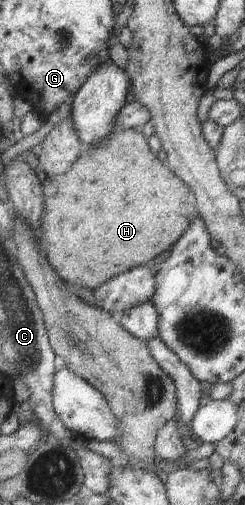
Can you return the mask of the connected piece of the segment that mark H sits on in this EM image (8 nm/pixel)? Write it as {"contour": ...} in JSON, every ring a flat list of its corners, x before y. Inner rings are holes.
{"contour":[[114,128,114,134,110,136,108,144,92,144,87,146,84,154,76,160,74,166,66,172,58,176,46,176,43,182,44,198,44,216,42,216,42,244,44,244,44,252,49,259,49,263,59,272,59,275,68,282,68,284,76,284,82,288,100,288,112,278,118,278,125,272,130,272,139,266,149,265,154,258,158,258,160,254,164,254,168,248,173,248,179,238,188,230,192,218,200,217,198,214,198,206,196,196,192,192,192,188,188,188,188,184,168,166,166,161,161,161,156,156,156,152,150,150,148,138,140,132,138,128]]}

